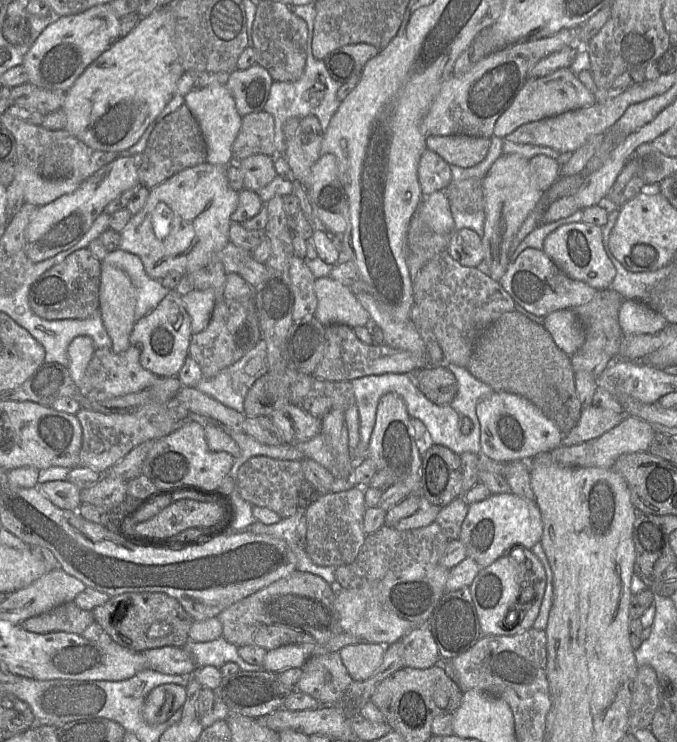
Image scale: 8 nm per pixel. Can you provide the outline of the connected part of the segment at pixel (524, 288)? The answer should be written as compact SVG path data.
M527 248L508 264L499 280L502 288L528 312L537 316L559 310L584 305L592 300L597 289L583 281L575 280L561 271L543 250Z

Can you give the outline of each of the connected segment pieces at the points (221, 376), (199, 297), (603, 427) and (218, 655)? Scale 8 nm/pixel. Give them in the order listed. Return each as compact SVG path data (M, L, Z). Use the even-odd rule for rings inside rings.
M263 339L234 364L212 378L203 378L196 388L226 407L244 413L244 398L254 382L268 372L266 343ZM254 357L262 358L261 369L253 376L245 374L244 367Z
M193 289L181 296L183 305L191 318L191 332L197 334L203 331L211 318L216 297L213 289Z
M590 405L581 411L578 424L563 435L561 445L571 446L601 436L618 425L625 418L624 413Z
M224 637L209 642L189 641L184 647L194 658L197 667L211 665L220 668L227 662L234 662L243 671L264 670L262 666L249 664L238 654L238 647Z

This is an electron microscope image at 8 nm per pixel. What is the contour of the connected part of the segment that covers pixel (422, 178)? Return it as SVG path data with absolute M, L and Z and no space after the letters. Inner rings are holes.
M427 148L419 161L418 180L423 196L435 191L444 191L452 181L450 165Z

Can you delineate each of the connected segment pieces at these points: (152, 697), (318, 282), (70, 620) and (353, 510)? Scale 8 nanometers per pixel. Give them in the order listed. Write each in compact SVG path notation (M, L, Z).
M163 684L155 687L146 697L142 717L149 725L168 721L186 700L186 687L179 684Z
M317 278L314 283L317 308L314 316L325 326L344 324L351 328L365 326L370 316L356 295L342 283L330 278Z
M73 601L59 605L48 612L20 623L29 632L68 632L81 635L94 622L92 611L82 610Z
M353 488L337 493L321 494L306 508L306 552L318 566L341 566L352 563L366 537L363 527L365 507L364 488Z

